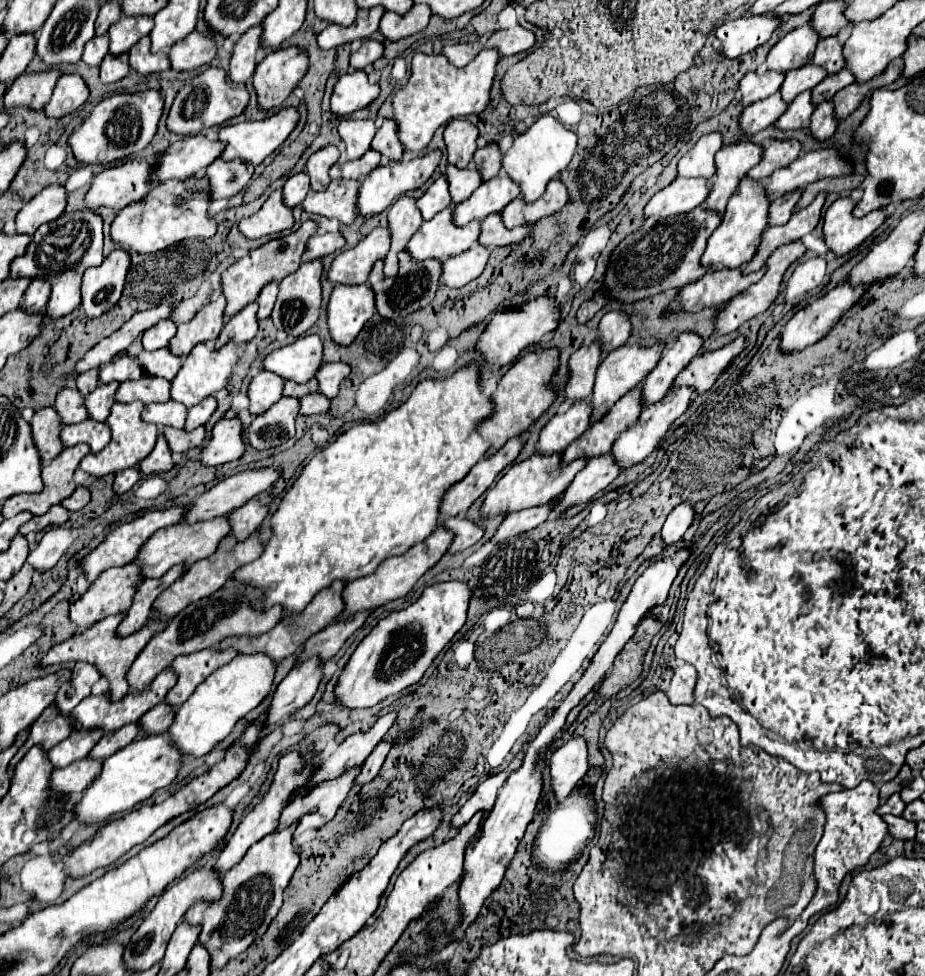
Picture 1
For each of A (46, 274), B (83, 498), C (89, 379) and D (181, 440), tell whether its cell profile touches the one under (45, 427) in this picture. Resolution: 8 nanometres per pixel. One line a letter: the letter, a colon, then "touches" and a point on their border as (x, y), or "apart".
A: apart
B: apart
C: apart
D: apart

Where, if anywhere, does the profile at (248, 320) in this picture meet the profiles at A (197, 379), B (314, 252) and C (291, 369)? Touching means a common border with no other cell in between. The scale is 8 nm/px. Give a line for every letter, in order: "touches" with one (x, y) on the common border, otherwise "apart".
A: touches (225, 343)
B: apart
C: apart

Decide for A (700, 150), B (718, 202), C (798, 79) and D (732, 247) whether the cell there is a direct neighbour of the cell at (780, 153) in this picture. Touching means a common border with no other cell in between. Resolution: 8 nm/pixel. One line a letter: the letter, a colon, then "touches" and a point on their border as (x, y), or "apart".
A: apart
B: touches (756, 163)
C: apart
D: touches (754, 179)

